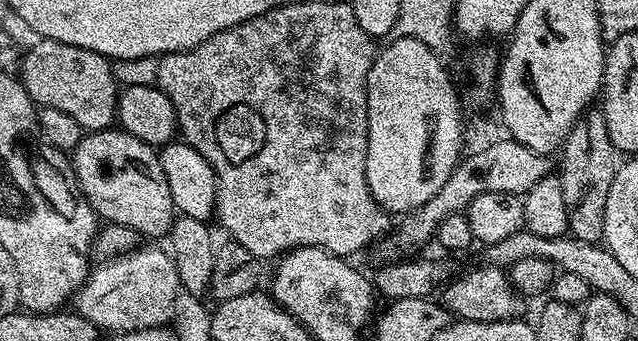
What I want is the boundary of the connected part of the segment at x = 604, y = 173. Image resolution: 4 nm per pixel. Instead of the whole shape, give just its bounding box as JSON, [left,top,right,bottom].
[559,107,619,242]

